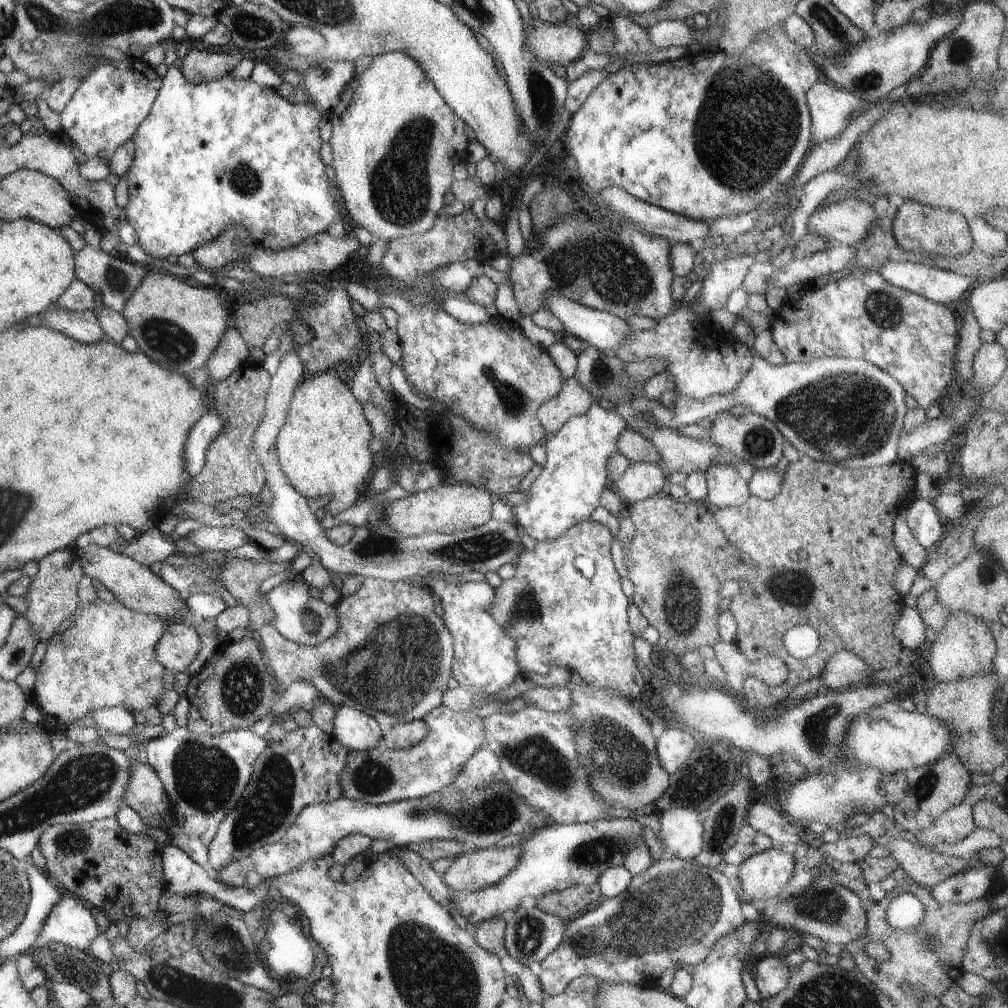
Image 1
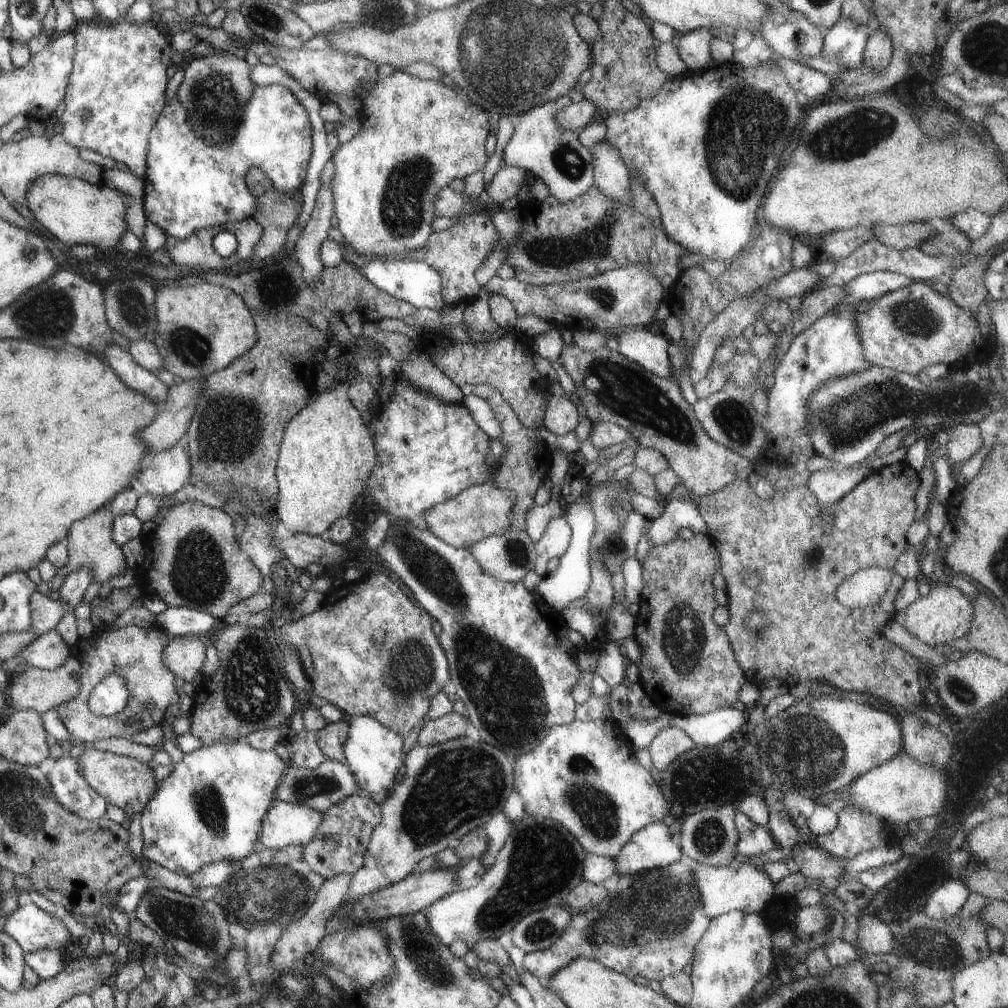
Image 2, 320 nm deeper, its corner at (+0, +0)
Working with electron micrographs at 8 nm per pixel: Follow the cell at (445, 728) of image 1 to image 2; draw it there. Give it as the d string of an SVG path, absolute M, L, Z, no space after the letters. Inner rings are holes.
M327 758L320 766L313 769L288 768L279 780L273 797L276 801L300 804L313 808L317 812L325 812L327 808L334 806L337 802L344 800L347 796L360 794L360 789L355 784L355 778L344 762L330 760Z

